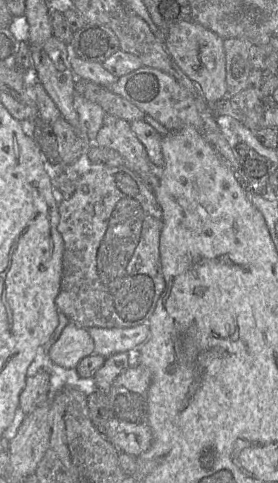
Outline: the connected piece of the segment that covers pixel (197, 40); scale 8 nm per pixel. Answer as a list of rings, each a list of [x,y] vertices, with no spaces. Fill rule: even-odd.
[[[194,20],[176,23],[167,29],[164,46],[179,69],[201,90],[205,102],[226,97],[226,60],[223,39]]]

